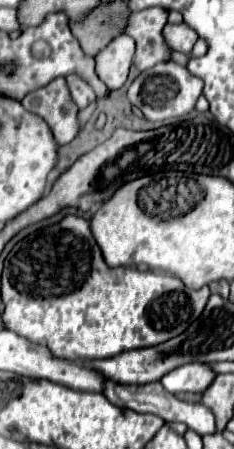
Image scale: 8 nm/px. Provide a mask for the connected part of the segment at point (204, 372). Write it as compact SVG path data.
M184 364L174 372L168 372L160 382L170 394L180 392L204 392L214 380L214 372L204 364Z

